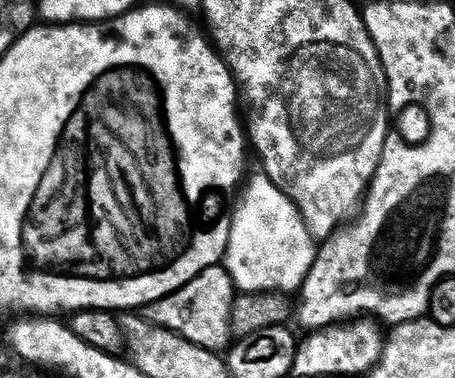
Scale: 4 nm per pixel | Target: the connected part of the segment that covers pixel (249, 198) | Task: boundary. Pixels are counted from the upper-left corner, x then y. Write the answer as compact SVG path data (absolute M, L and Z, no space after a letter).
M257 174L250 180L247 181L248 189L247 184L243 189L240 209L235 209L232 217L223 263L241 293L299 293L314 266L317 241L312 239L294 202L290 202L290 198L286 198L286 194L282 194L268 176Z

